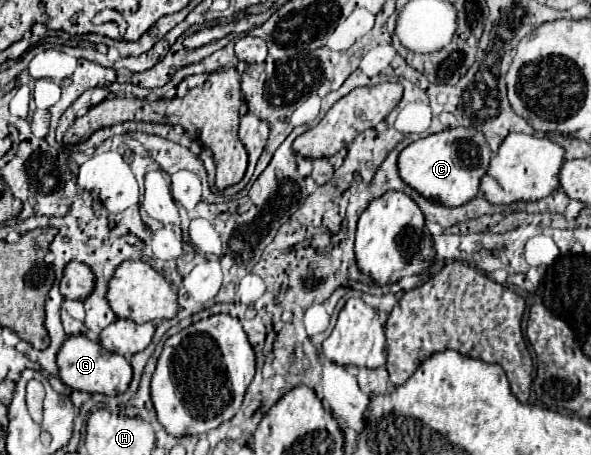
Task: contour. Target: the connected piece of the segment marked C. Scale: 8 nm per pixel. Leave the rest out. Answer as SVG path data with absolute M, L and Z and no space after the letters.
M458 125L410 143L398 157L398 171L402 181L422 197L446 207L458 207L478 195L490 159L492 151L484 133Z

